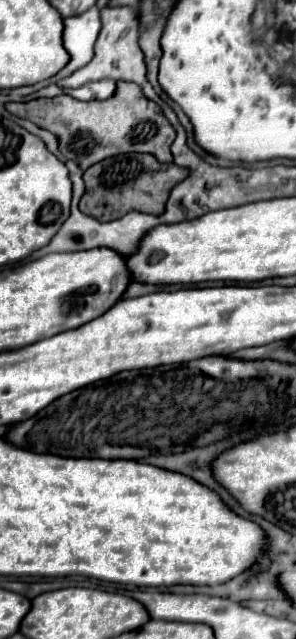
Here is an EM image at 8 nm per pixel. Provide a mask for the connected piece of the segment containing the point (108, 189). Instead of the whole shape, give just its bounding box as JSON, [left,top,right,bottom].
[80,153,188,221]

